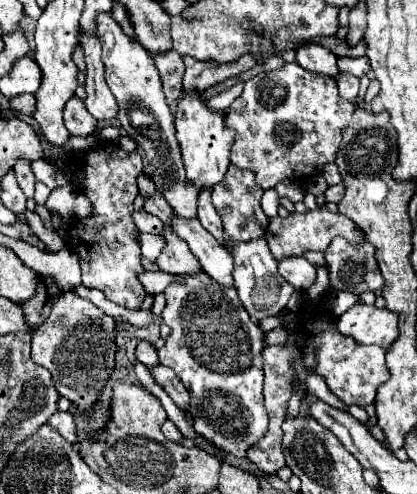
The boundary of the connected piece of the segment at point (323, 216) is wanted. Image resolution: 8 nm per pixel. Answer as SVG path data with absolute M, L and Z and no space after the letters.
M318 207L314 211L306 211L306 213L290 213L286 219L276 217L270 221L268 227L268 245L270 251L274 255L274 259L282 259L288 255L302 255L304 251L326 251L326 247L330 245L330 241L334 237L344 237L348 243L358 245L358 243L366 243L368 237L364 235L364 231L360 231L356 227L356 223L350 223L348 217L340 215L340 213L332 213L326 207Z

